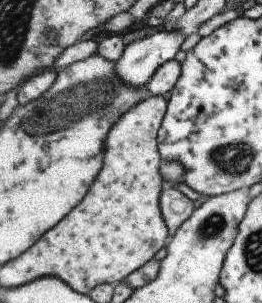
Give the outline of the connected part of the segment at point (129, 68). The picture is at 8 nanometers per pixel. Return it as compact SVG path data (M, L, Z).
M158 28L149 36L130 42L124 46L120 57L114 62L116 77L118 77L120 81L124 81L124 85L134 87L134 89L145 86L148 79L152 77L152 74L160 65L173 59L174 54L180 49L180 45L186 37L186 35L176 33L174 30L167 31Z

